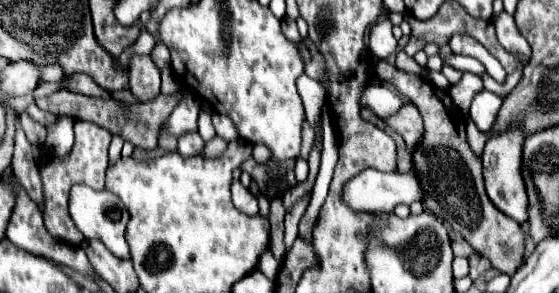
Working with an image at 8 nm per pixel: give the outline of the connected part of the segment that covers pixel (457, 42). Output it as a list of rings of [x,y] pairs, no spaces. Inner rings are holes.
[[[453,36],[453,38],[449,40],[449,48],[451,48],[455,54],[463,54],[463,56],[471,54],[473,58],[477,58],[497,82],[505,80],[505,70],[499,66],[499,62],[497,62],[477,40],[473,40],[471,36]]]

